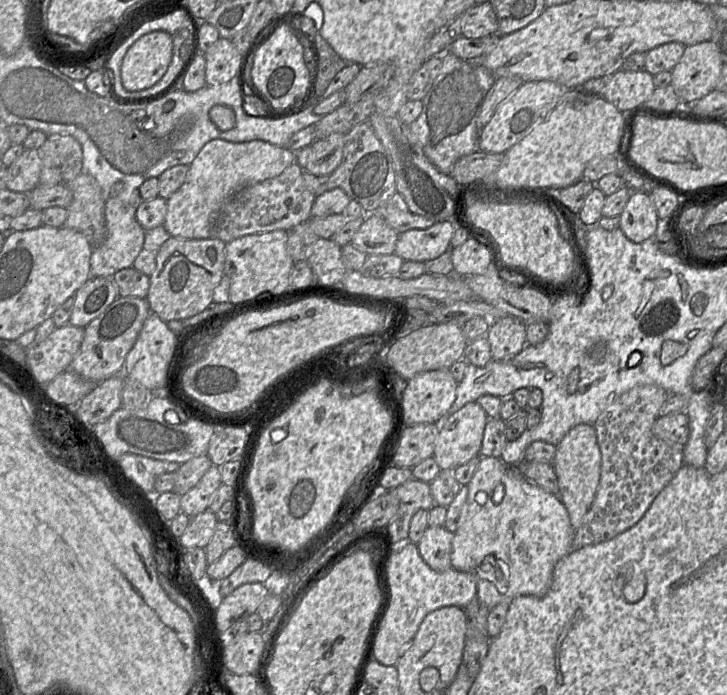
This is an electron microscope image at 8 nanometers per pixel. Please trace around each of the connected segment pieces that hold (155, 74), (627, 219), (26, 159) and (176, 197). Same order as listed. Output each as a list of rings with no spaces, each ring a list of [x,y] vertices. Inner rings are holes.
[[[152,31],[140,37],[123,58],[123,87],[136,92],[161,83],[171,63],[172,49],[172,35],[165,31]]]
[[[644,193],[632,194],[619,217],[620,229],[635,243],[653,237],[660,224],[650,195]]]
[[[25,149],[8,167],[6,188],[13,192],[29,194],[39,185],[41,159],[38,149]]]
[[[222,139],[207,142],[189,165],[183,185],[167,199],[164,228],[179,239],[213,236],[216,214],[239,189],[274,178],[296,162],[295,152],[262,140],[234,143]]]

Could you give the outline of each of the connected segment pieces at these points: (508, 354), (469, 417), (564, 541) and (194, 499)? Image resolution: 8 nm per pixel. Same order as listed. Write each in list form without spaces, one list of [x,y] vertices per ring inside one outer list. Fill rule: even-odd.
[[[506,315],[489,327],[486,334],[490,344],[492,359],[510,360],[527,345],[526,324]]]
[[[469,402],[440,425],[433,458],[440,469],[454,470],[480,455],[488,416],[476,402]]]
[[[481,457],[467,487],[467,502],[452,541],[452,568],[475,576],[477,598],[489,610],[518,596],[544,596],[551,586],[555,565],[573,550],[575,530],[559,496],[531,483],[517,467],[510,467],[495,457]]]
[[[212,465],[199,482],[180,498],[180,511],[189,517],[208,509],[216,490],[222,484],[219,466]]]

